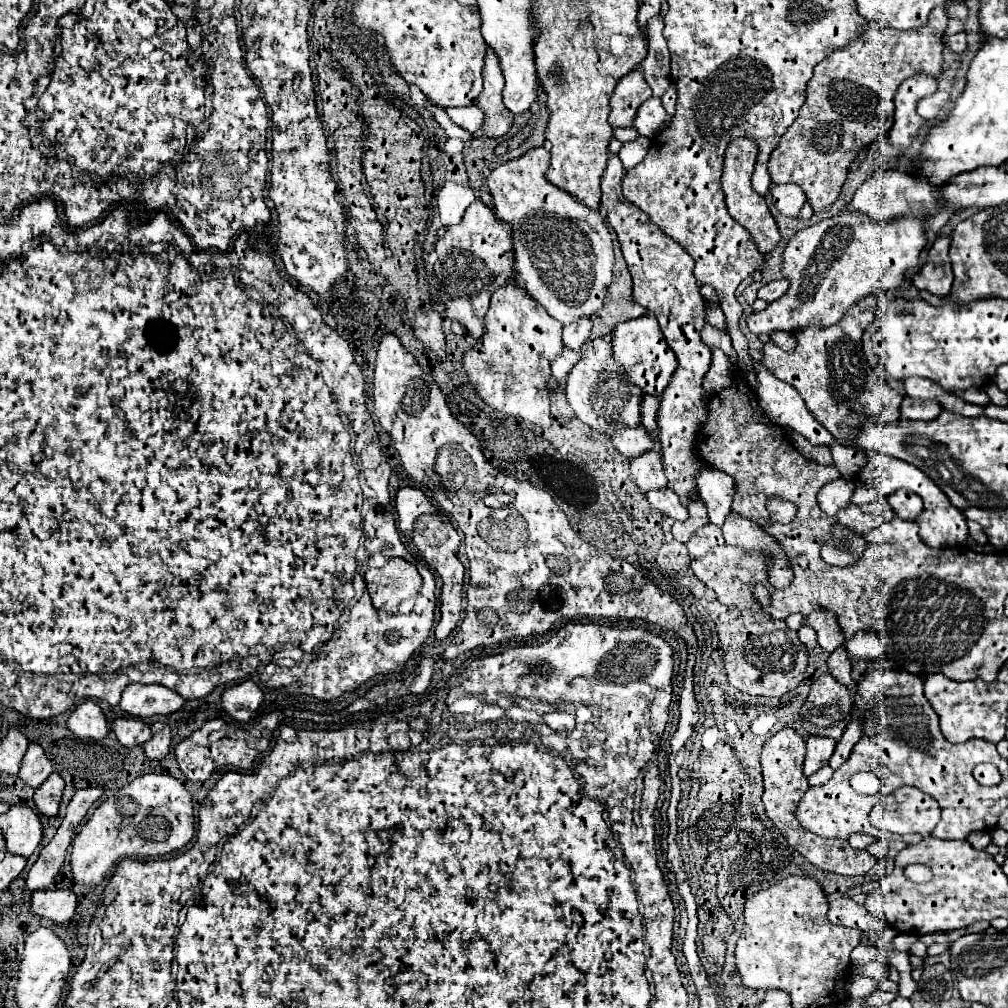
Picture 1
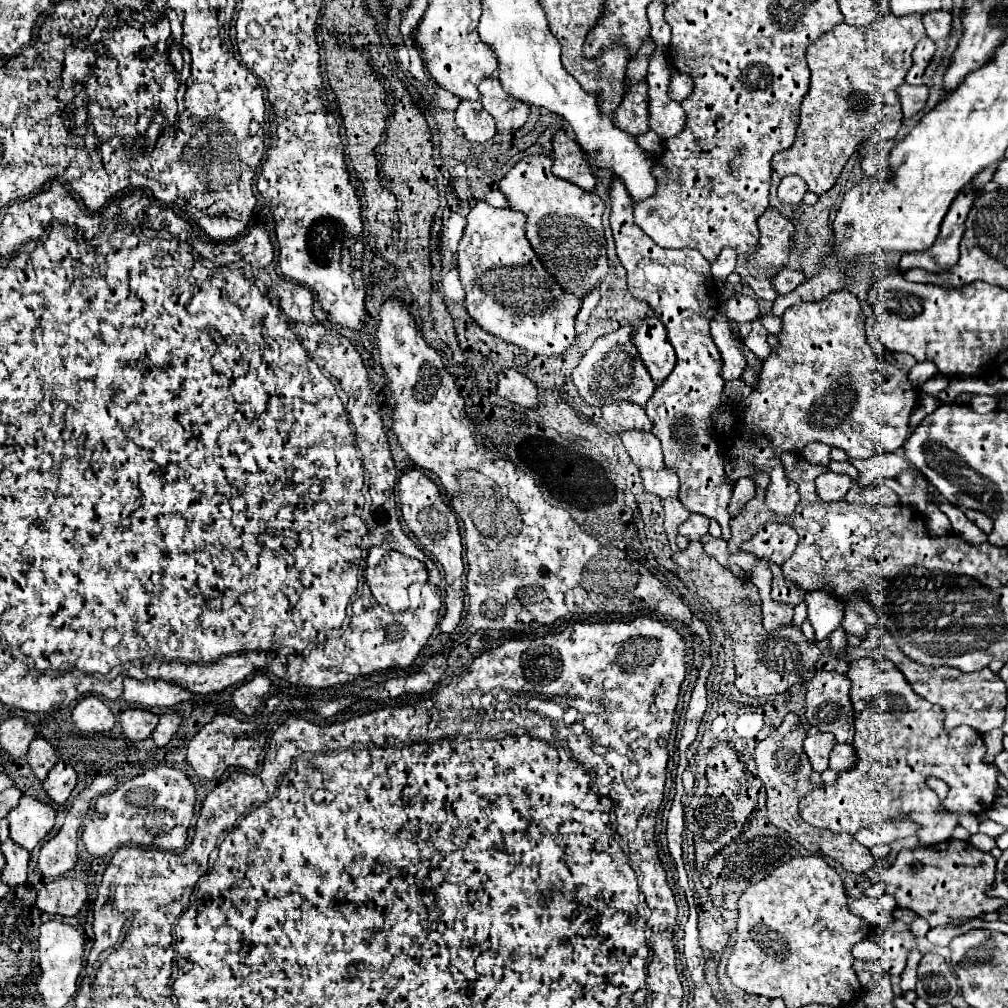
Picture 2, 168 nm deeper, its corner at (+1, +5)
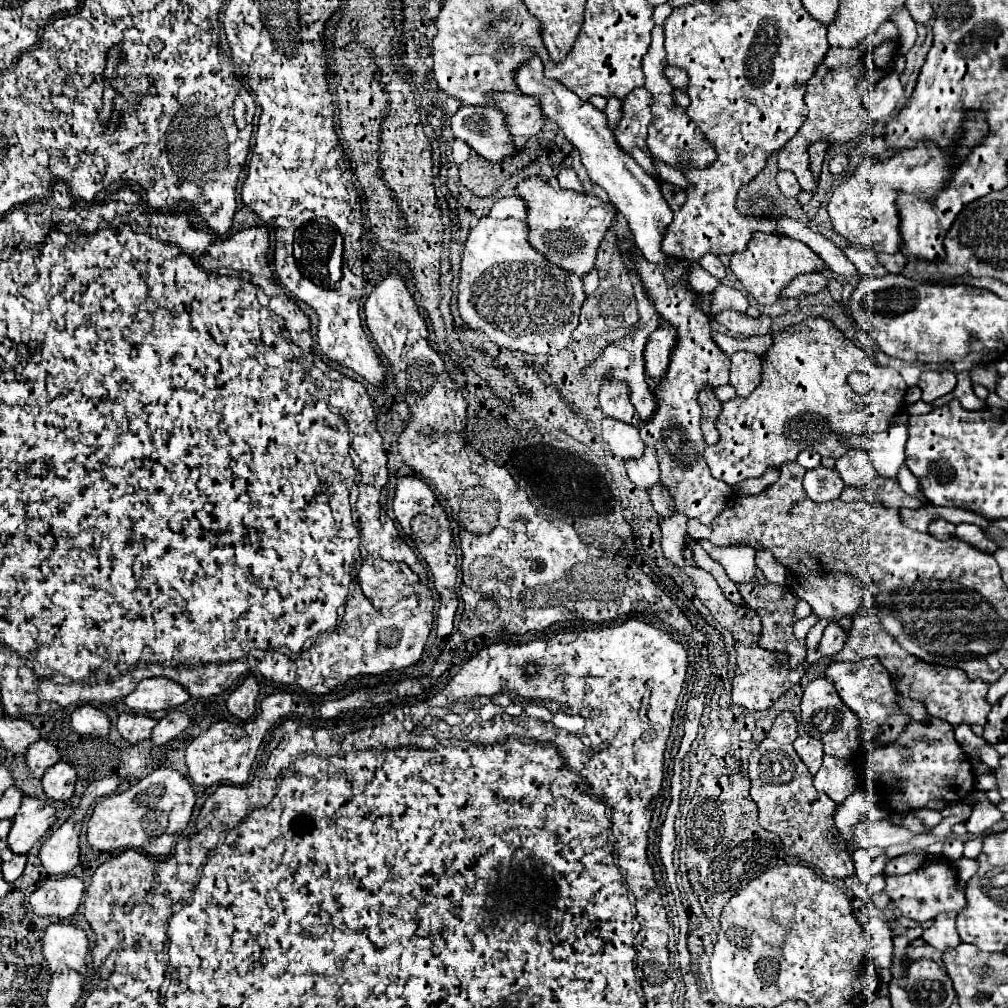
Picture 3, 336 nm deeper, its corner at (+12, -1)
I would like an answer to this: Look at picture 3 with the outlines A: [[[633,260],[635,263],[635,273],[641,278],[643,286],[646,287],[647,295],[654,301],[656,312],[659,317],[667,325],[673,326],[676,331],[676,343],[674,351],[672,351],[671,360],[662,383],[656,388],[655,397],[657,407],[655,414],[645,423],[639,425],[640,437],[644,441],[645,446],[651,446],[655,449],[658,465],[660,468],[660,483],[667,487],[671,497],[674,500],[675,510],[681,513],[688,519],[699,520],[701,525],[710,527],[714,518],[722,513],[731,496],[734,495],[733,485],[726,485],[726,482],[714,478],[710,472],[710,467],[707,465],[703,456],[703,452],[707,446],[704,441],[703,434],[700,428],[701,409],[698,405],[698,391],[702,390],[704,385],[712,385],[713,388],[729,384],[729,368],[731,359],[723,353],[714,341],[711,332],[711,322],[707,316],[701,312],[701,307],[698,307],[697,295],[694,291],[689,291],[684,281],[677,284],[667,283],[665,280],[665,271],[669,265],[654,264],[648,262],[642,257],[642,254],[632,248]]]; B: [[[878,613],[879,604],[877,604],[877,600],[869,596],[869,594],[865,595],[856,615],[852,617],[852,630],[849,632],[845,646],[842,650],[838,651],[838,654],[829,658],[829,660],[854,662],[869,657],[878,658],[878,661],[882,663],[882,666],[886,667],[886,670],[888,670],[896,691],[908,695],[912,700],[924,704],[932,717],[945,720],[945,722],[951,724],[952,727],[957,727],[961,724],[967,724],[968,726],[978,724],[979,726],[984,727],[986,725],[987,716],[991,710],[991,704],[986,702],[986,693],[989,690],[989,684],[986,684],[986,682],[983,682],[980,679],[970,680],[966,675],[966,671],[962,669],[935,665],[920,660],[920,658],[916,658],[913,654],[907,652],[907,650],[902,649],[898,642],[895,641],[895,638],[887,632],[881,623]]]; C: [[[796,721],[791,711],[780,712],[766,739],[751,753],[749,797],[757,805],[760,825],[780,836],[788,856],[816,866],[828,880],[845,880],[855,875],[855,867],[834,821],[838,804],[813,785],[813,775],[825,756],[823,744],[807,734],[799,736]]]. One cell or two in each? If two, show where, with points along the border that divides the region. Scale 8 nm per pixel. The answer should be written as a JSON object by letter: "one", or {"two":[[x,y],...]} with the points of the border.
{"A":"one","B":"one","C":{"two":[[799,737],[792,745],[812,775]]}}

